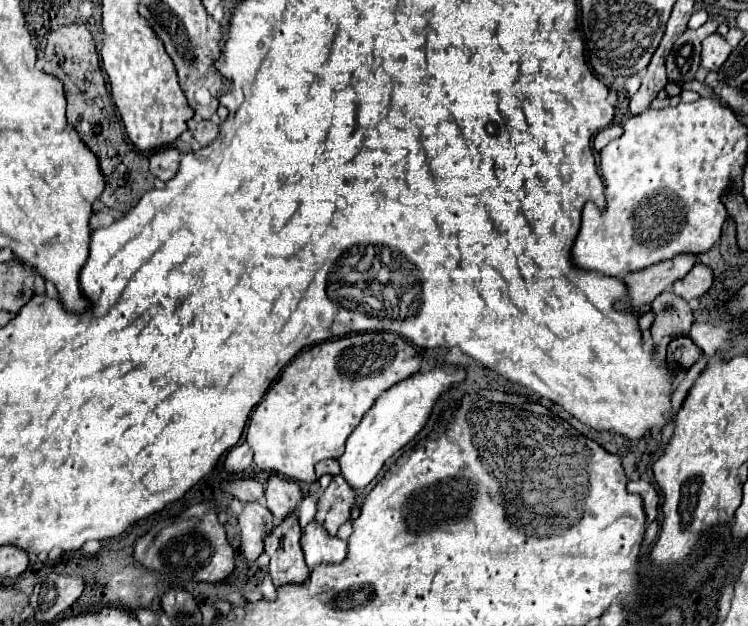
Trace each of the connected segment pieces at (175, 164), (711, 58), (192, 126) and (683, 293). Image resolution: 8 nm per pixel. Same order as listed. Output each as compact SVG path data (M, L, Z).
M163 147L151 155L151 173L161 181L167 181L179 169L181 153L175 147Z
M717 33L709 35L703 41L703 51L701 51L701 65L707 71L719 71L721 65L725 63L725 59L731 53L731 45Z
M191 119L187 125L189 125L189 131L199 141L201 147L205 147L207 143L211 143L219 135L217 121L195 121L195 119Z
M695 263L695 267L683 279L679 279L673 285L673 291L679 297L691 301L693 297L705 295L707 289L711 287L711 283L713 283L713 271L711 271L711 267L707 267L703 263Z

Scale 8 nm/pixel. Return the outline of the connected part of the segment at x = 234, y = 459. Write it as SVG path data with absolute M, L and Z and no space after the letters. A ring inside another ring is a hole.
M241 443L241 445L233 447L233 449L227 453L225 471L239 473L239 471L245 471L251 463L253 463L253 451L251 451L249 443Z

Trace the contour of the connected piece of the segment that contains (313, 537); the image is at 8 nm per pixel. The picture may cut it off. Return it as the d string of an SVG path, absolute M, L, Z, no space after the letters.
M311 521L301 537L301 547L309 569L319 563L341 563L347 555L347 543L339 537L331 537L321 523Z

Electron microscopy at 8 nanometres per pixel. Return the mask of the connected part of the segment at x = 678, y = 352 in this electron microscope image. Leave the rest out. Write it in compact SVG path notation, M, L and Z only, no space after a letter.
M677 337L667 347L667 363L677 363L681 369L689 369L703 351L691 341L691 337Z

